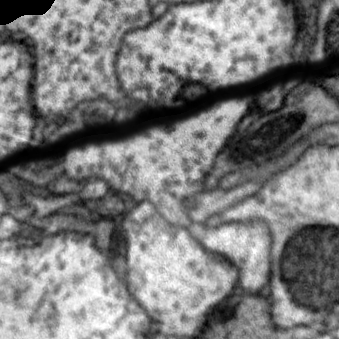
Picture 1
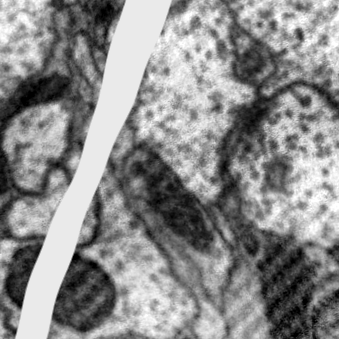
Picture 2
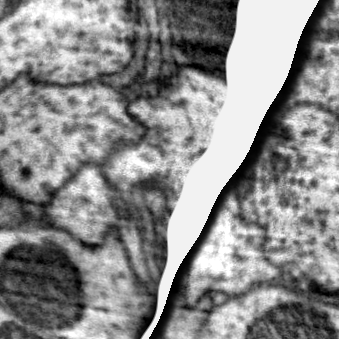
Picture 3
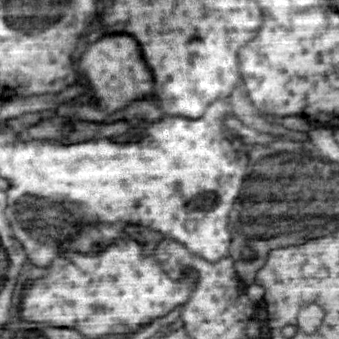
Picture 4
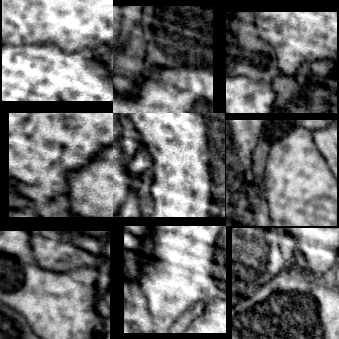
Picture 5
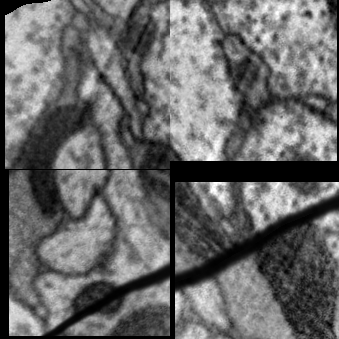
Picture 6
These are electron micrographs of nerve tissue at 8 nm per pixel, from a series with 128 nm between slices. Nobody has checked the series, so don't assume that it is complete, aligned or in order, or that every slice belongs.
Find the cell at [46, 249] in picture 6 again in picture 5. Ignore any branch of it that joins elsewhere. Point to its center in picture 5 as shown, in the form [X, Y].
[104, 191]

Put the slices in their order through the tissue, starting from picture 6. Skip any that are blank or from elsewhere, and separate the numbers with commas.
6, 2, 1, 3, 4, 5

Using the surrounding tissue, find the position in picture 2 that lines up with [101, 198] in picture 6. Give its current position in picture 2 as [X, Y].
[55, 167]

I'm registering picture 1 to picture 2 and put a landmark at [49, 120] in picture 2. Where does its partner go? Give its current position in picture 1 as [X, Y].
[149, 254]

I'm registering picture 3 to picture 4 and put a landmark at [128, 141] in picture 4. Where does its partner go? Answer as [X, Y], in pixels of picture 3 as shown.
[168, 195]

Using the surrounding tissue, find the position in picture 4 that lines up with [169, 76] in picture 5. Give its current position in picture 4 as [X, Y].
[232, 168]

